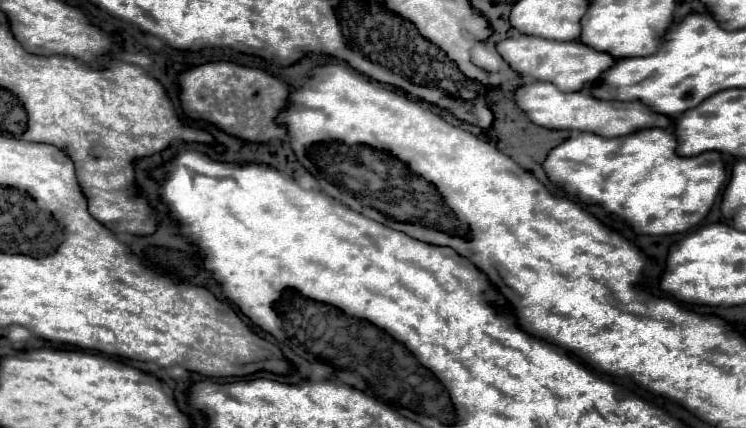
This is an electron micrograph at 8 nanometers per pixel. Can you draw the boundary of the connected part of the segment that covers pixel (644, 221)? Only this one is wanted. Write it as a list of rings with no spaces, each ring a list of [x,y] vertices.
[[[645,129],[627,137],[601,137],[593,133],[579,133],[557,145],[543,163],[549,179],[563,185],[571,195],[579,195],[585,203],[597,203],[605,211],[623,217],[637,233],[647,235],[673,235],[687,233],[697,227],[711,211],[721,187],[725,185],[727,171],[721,153],[707,151],[695,157],[677,155],[677,139],[667,129]]]

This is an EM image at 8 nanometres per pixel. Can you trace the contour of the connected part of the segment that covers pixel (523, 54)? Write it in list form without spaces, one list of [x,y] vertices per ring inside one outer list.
[[[517,35],[499,41],[497,51],[523,77],[549,81],[555,87],[561,87],[561,91],[585,89],[589,83],[593,83],[593,79],[597,79],[597,75],[601,75],[601,71],[605,71],[605,67],[613,67],[615,63],[611,55],[605,55],[603,51],[593,51],[591,47],[585,47],[583,43],[577,41],[563,43],[563,41],[549,41],[541,37],[529,37],[529,35]]]

